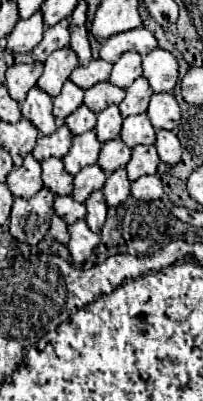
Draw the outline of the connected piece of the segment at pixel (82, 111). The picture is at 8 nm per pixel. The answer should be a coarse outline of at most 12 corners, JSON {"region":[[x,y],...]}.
{"region":[[80,105],[66,125],[74,135],[96,125],[96,113]]}

